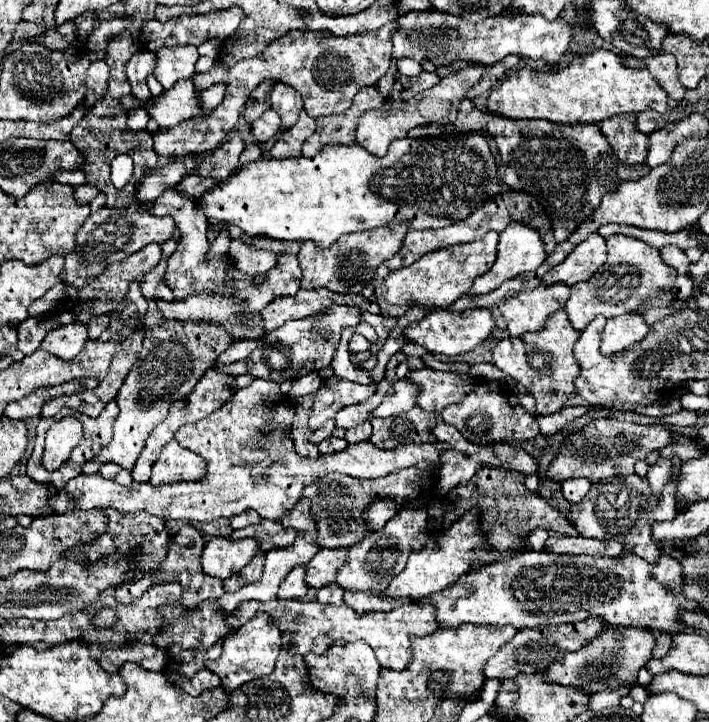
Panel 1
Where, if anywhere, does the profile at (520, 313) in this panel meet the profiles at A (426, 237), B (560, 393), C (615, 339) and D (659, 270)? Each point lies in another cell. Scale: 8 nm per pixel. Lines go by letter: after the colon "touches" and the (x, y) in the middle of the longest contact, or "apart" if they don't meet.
A: apart
B: touches (537, 331)
C: apart
D: touches (568, 298)

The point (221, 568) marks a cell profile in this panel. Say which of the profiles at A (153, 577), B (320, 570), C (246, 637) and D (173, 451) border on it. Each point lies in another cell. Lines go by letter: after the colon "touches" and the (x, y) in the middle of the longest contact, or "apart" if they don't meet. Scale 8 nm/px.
A: touches (202, 570)
B: apart
C: apart
D: apart

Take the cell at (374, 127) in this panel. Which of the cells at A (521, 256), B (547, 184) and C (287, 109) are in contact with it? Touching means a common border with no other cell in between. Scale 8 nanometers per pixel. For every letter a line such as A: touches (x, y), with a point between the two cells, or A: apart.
A: apart
B: touches (458, 110)
C: apart

